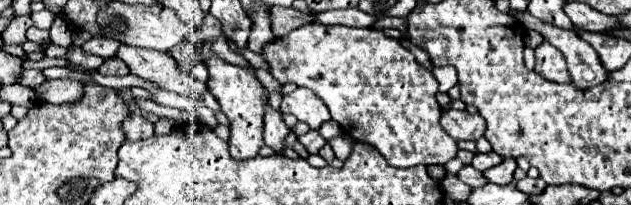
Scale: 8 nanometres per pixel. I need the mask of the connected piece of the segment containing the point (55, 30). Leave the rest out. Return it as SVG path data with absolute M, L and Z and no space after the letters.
M55 16L51 26L51 42L57 46L71 46L71 24L63 16Z

